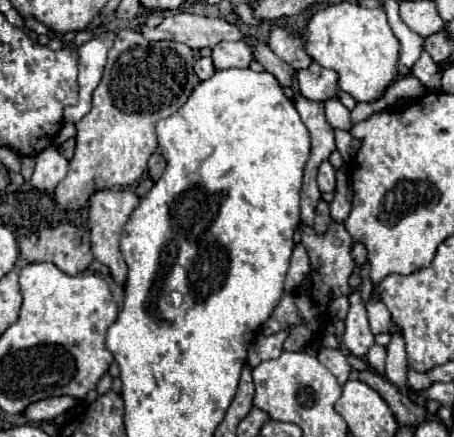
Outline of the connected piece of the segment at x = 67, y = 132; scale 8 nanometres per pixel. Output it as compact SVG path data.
M66 122L64 126L62 126L62 130L60 130L60 134L54 138L54 142L52 142L52 146L60 146L62 142L66 142L68 138L72 138L76 134L76 128L74 128L74 124L70 124L70 122Z

